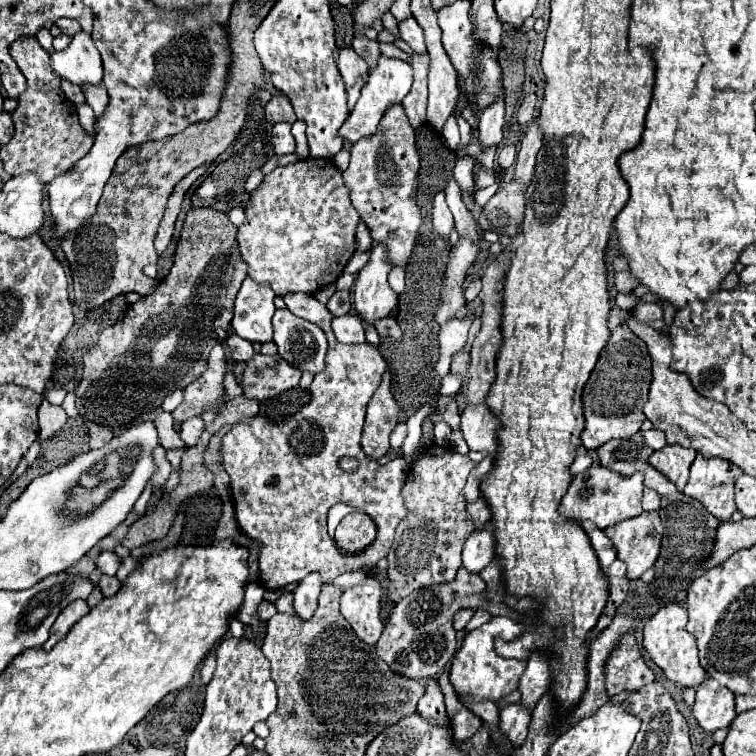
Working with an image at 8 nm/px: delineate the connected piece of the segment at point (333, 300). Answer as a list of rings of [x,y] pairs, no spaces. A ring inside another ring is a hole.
[[[336,291],[336,293],[328,299],[326,305],[328,305],[328,309],[330,309],[330,313],[332,313],[334,317],[348,313],[350,307],[352,307],[352,303],[350,303],[350,291]]]

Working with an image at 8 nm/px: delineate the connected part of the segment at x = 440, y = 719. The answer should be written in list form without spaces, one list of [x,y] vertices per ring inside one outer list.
[[[428,679],[424,685],[424,695],[418,701],[418,713],[422,713],[426,719],[436,723],[448,723],[446,711],[444,711],[444,695],[440,691],[440,685],[436,679]]]

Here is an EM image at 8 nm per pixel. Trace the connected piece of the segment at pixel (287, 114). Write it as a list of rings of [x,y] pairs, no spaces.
[[[274,95],[268,105],[266,105],[266,121],[268,123],[280,123],[280,121],[288,121],[294,123],[296,121],[296,113],[292,109],[292,103],[288,101],[288,97],[284,95]]]

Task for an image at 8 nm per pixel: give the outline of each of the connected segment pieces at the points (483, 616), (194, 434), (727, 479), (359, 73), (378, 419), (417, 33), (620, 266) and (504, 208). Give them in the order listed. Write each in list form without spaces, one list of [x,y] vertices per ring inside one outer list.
[[[478,609],[475,614],[474,617],[472,617],[472,619],[470,619],[470,621],[468,621],[468,624],[466,626],[466,631],[472,631],[478,627],[480,627],[480,625],[483,625],[484,623],[488,622],[491,619],[491,615],[490,613],[485,610],[485,609]]]
[[[192,417],[192,419],[188,419],[188,421],[182,423],[180,437],[186,443],[186,447],[194,447],[196,441],[200,439],[202,431],[204,431],[204,421],[200,417]]]
[[[698,455],[692,463],[684,493],[698,499],[720,521],[730,521],[732,513],[738,511],[734,501],[734,483],[742,473],[744,471],[738,465],[726,459],[706,459]]]
[[[352,47],[340,49],[338,69],[340,69],[340,75],[346,83],[346,89],[350,89],[358,79],[366,79],[366,75],[368,75],[366,61],[362,61],[362,57],[358,57]]]
[[[386,369],[380,387],[372,395],[368,403],[364,433],[362,433],[362,449],[372,459],[380,459],[390,449],[388,437],[398,423],[398,403],[390,391],[392,375]]]
[[[408,17],[408,19],[400,21],[398,29],[400,29],[400,39],[404,39],[416,53],[424,53],[426,51],[422,27],[414,21],[414,17]]]
[[[622,257],[614,259],[614,287],[618,293],[630,293],[632,289],[638,287],[638,281],[634,281],[634,277],[630,277],[630,273],[626,273],[626,261],[622,261]]]
[[[504,185],[484,207],[478,225],[484,231],[514,235],[524,219],[524,191],[518,185]]]

